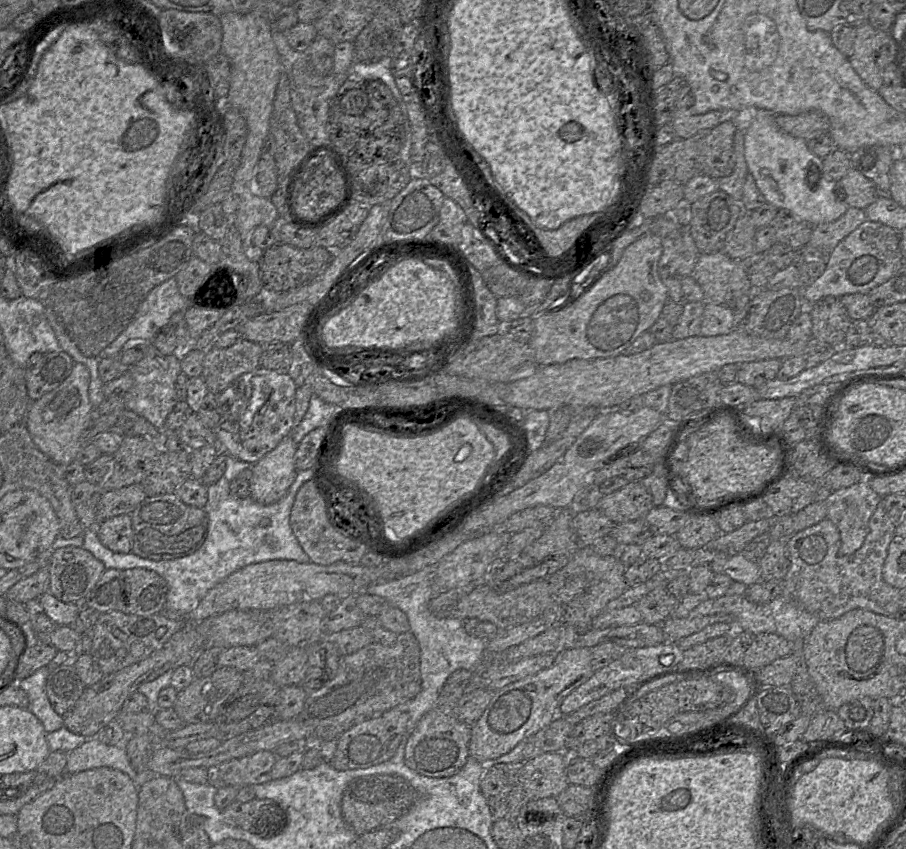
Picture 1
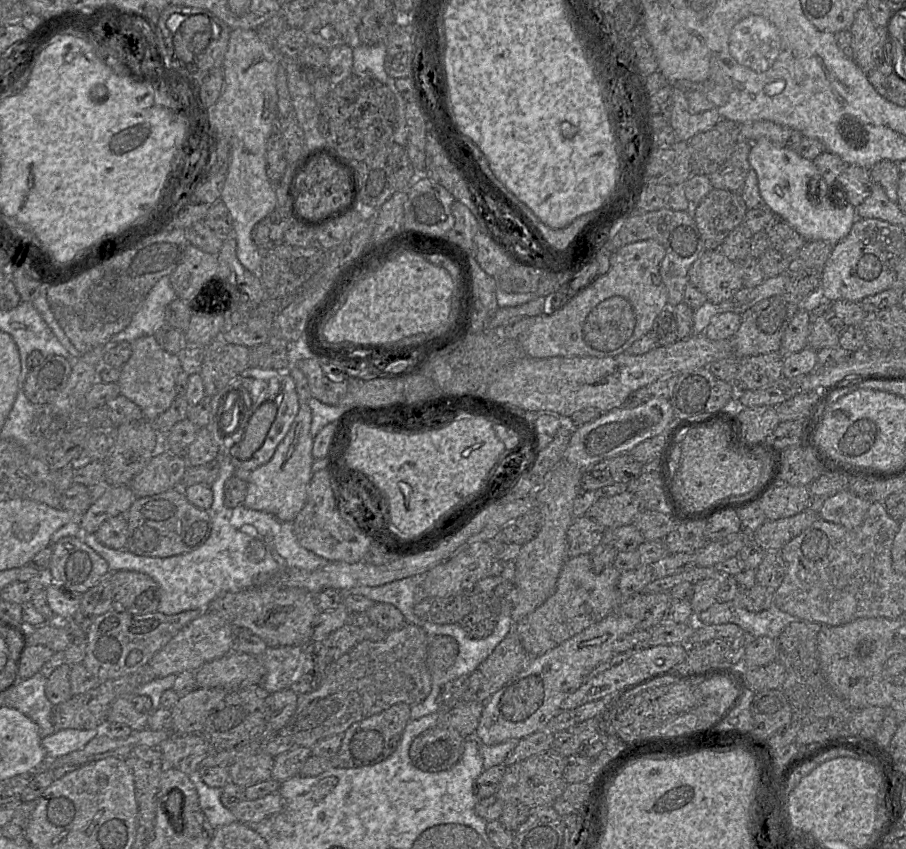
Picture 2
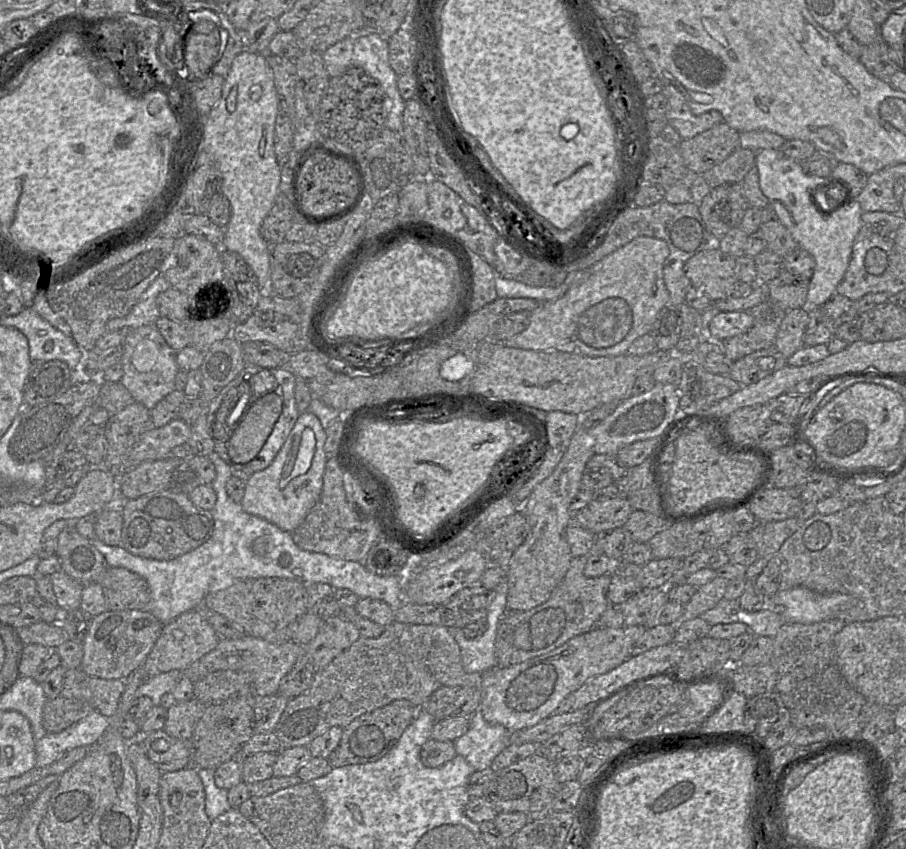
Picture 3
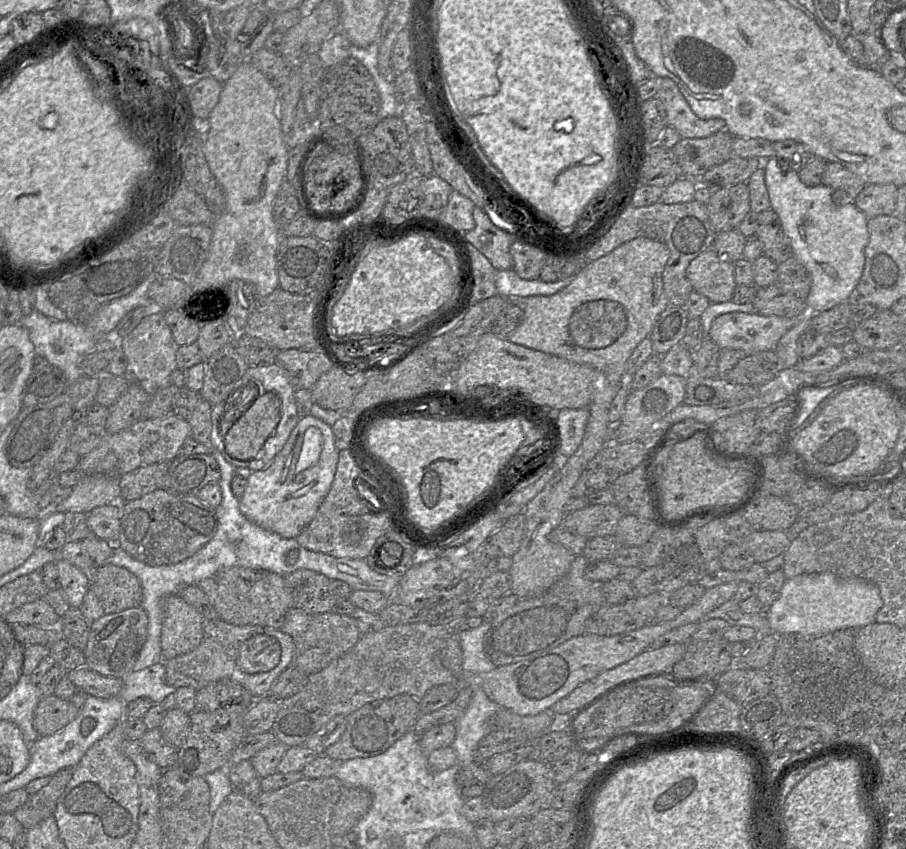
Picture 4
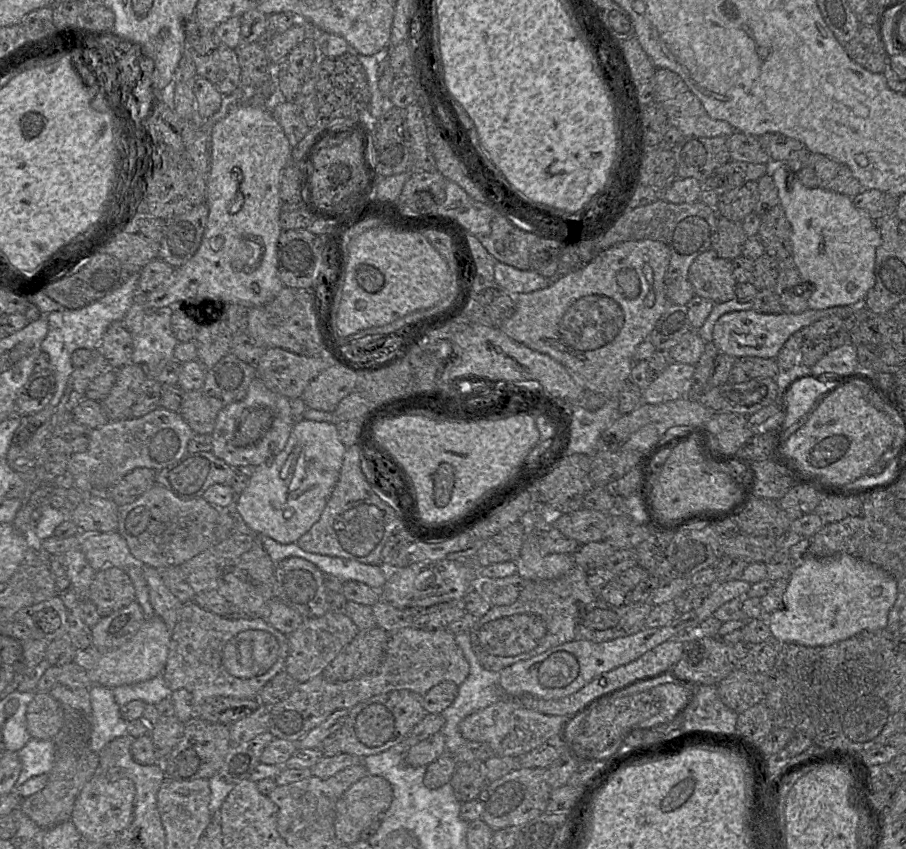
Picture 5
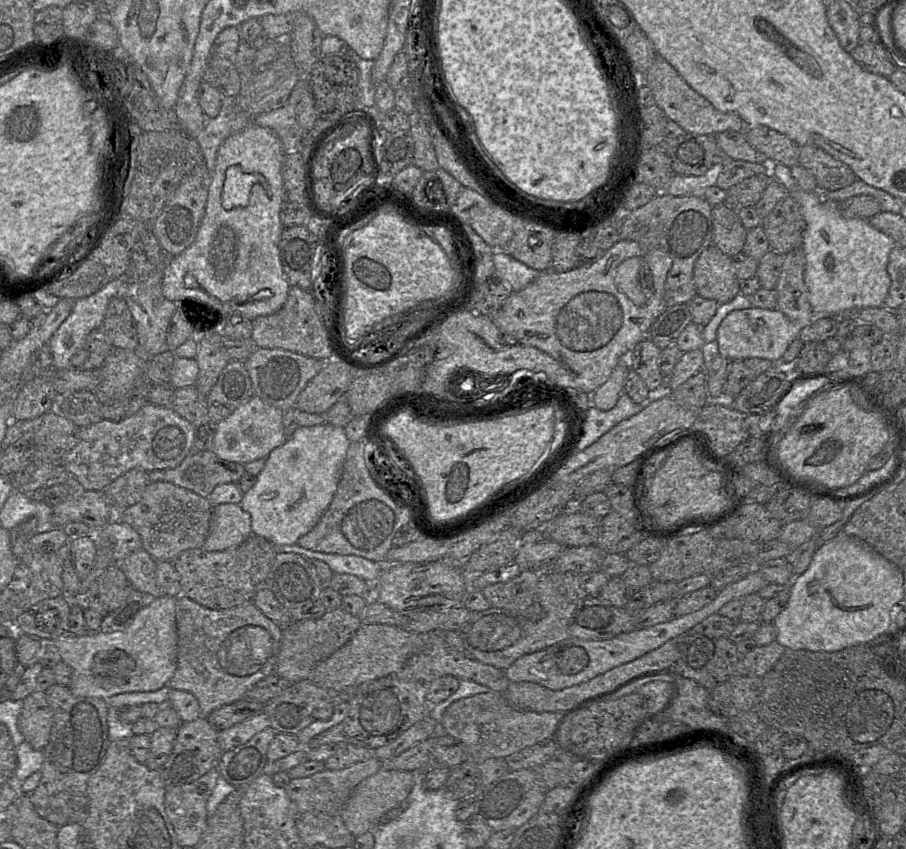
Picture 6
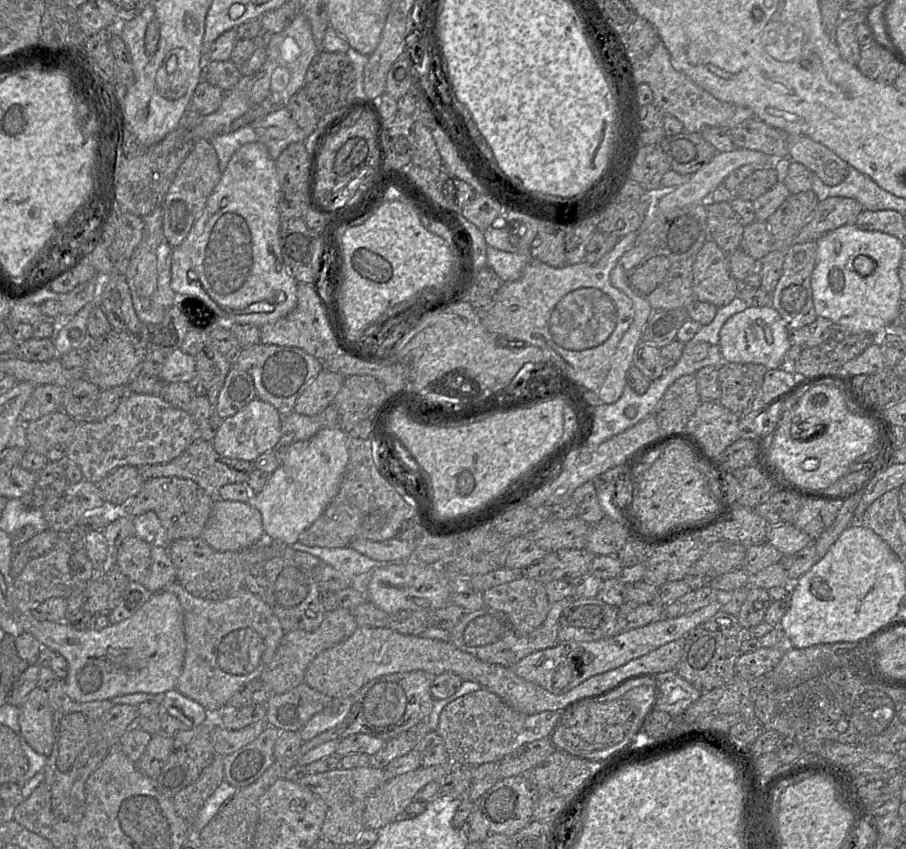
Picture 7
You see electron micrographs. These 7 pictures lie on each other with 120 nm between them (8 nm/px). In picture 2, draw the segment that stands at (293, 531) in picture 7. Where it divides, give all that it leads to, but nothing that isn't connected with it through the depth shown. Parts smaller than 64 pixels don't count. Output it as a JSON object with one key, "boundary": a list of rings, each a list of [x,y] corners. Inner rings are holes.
{"boundary":[[[307,403],[301,404],[288,433],[277,446],[270,461],[251,472],[244,506],[272,514],[284,522],[293,522],[306,503],[308,484],[312,478],[314,437],[310,433],[311,420],[310,407]]]}

